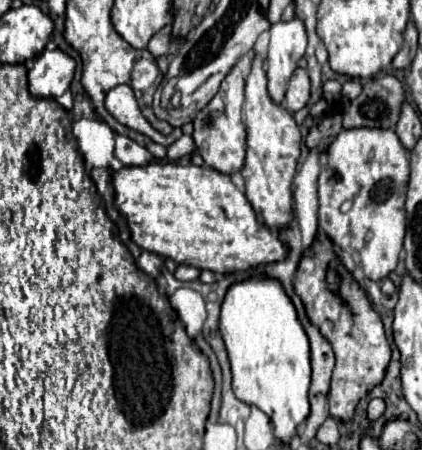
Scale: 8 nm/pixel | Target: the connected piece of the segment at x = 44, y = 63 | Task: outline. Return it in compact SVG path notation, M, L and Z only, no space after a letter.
M60 49L42 51L28 69L28 87L34 97L58 99L64 91L68 91L70 81L74 77L76 63L70 55Z

